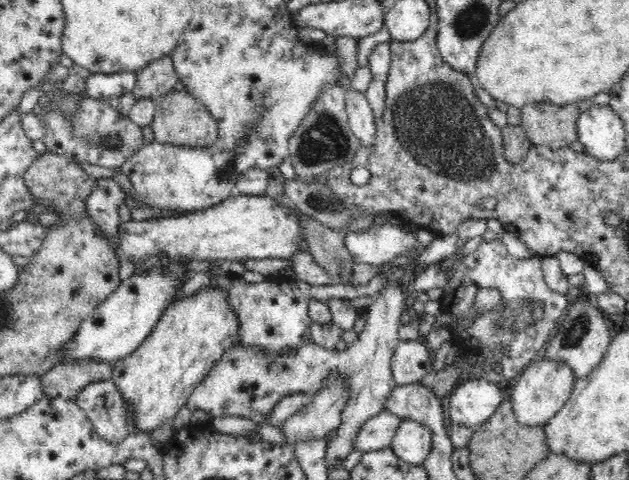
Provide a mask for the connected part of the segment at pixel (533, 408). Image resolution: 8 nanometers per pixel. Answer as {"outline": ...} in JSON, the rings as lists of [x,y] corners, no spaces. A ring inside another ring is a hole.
{"outline":[[[536,359],[516,379],[511,393],[511,404],[514,407],[516,421],[522,426],[544,426],[564,407],[575,386],[575,375],[572,368],[556,360]]]}

